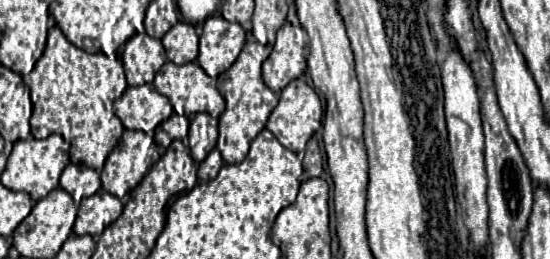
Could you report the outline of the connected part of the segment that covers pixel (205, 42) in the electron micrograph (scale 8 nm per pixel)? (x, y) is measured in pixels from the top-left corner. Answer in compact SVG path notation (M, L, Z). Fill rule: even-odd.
M211 16L203 24L199 38L199 66L217 78L223 70L231 68L245 44L245 30L237 22L227 22L223 16Z

